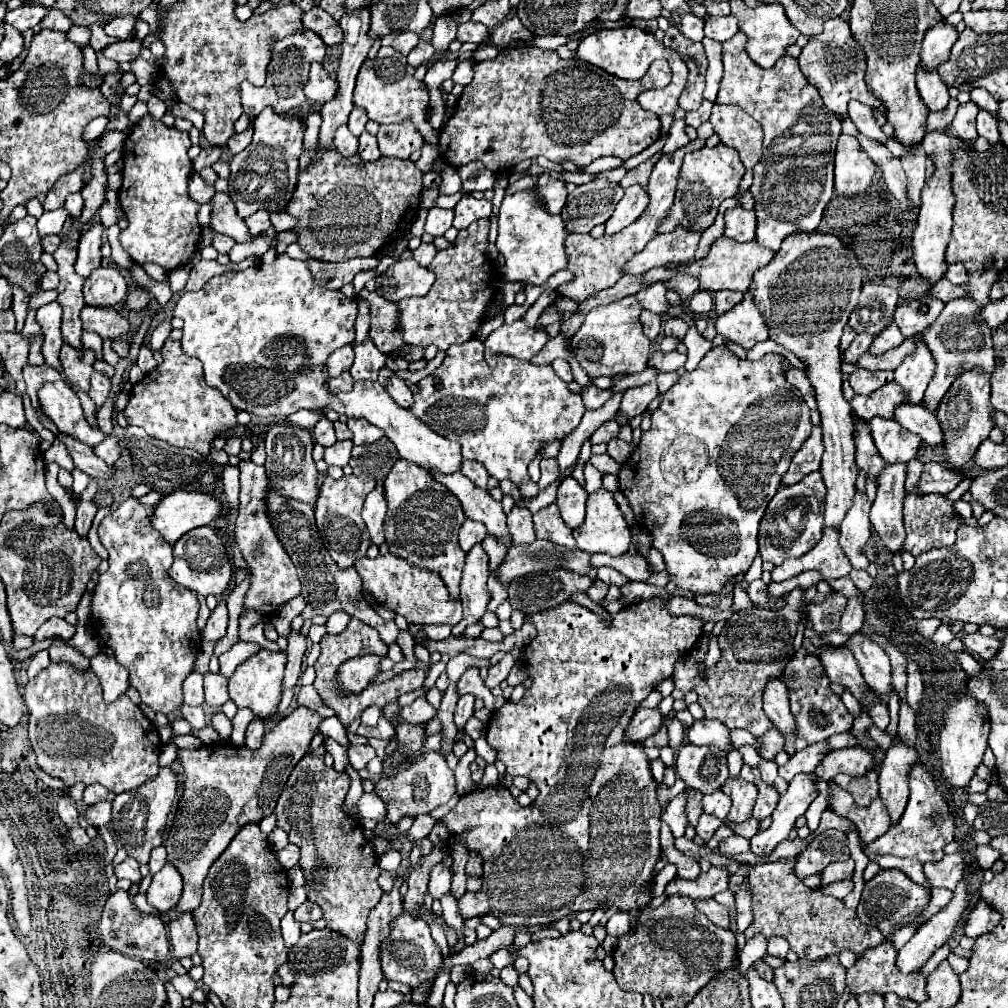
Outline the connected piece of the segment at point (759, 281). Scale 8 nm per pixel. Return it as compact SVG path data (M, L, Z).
M822 232L790 234L774 260L754 274L750 292L754 304L760 310L770 340L782 344L794 352L808 366L808 380L816 390L818 412L822 414L824 456L820 474L828 488L824 520L826 526L840 526L852 496L856 494L856 444L852 442L852 408L842 396L842 372L840 372L840 336L848 322L848 316L858 306L862 288L862 270L858 258L846 248L846 244Z

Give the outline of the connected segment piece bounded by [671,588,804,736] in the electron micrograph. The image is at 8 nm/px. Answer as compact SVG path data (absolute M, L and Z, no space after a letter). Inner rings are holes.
M794 588L786 598L786 606L780 612L764 608L736 612L718 636L722 650L720 664L712 666L712 670L704 670L704 678L700 678L698 673L693 673L693 658L681 658L675 664L671 677L675 689L684 694L694 690L706 719L720 720L728 728L750 730L750 734L754 736L766 734L766 730L772 728L772 722L762 710L764 686L772 678L782 678L784 664L788 664L788 658L792 658L794 654L796 628L798 622L804 620L798 614L803 594L804 588Z

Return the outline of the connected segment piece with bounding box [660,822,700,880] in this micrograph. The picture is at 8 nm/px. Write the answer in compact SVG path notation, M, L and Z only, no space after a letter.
M662 822L662 828L660 828L660 844L662 844L662 854L668 858L670 864L674 864L678 868L680 878L686 878L686 880L696 880L698 878L698 874L700 874L698 860L694 860L690 856L684 856L682 852L678 852L674 848L672 830L664 822Z

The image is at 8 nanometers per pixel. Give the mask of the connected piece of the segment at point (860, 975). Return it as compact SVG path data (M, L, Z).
M884 941L872 950L864 950L864 954L856 960L856 964L852 968L846 970L846 986L850 990L852 996L860 996L864 992L874 992L874 994L888 994L894 992L900 998L908 998L914 1002L924 1002L924 998L928 998L926 994L926 978L922 976L922 972L912 972L912 974L902 974L896 966L896 949L890 945L890 942Z

